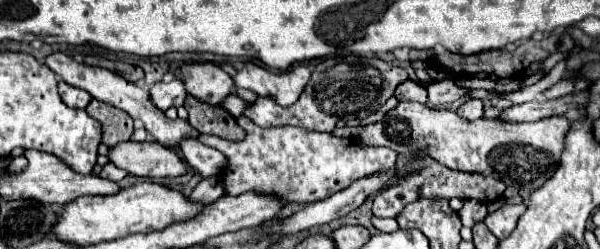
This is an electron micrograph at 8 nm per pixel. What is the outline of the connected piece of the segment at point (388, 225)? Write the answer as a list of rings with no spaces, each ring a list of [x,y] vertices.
[[[371,217],[371,223],[373,223],[373,227],[377,229],[377,231],[397,231],[399,229],[399,225],[397,225],[397,221],[395,219],[381,219],[381,217]]]

